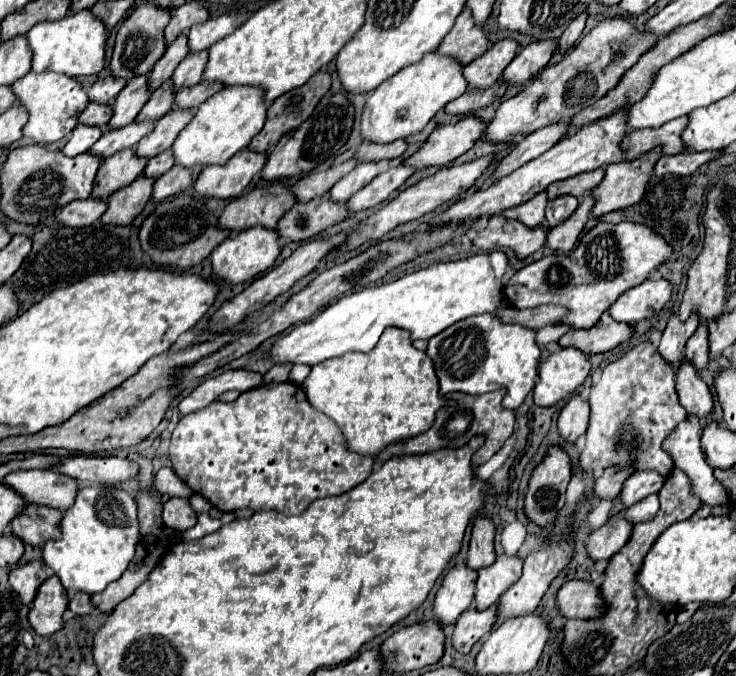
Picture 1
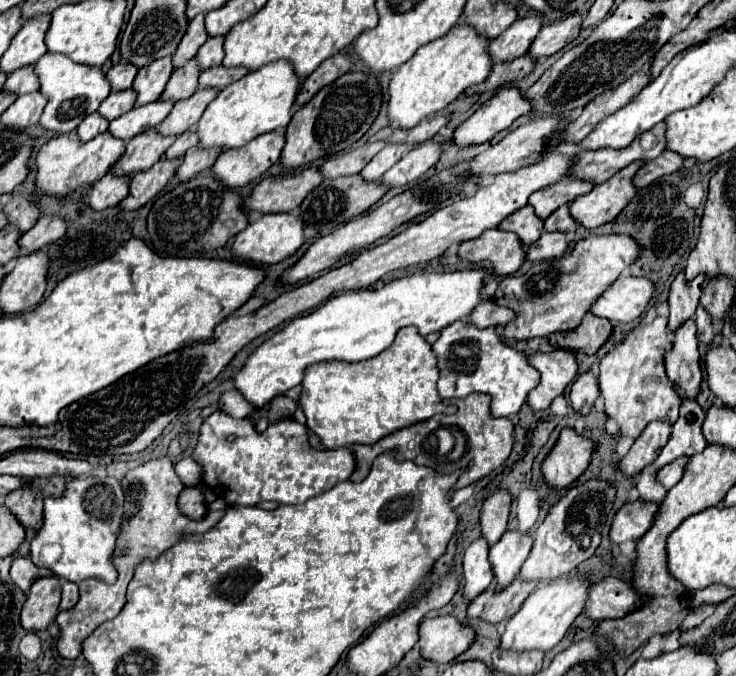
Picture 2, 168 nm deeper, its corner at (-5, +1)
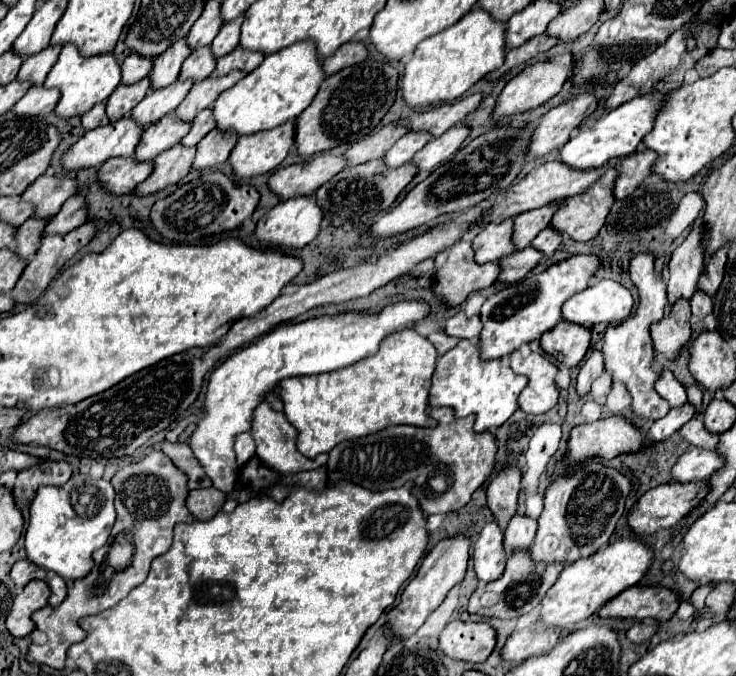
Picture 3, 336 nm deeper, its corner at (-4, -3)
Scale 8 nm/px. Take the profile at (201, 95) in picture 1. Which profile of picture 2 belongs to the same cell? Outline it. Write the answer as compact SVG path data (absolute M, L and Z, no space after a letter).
M222 65L220 67L212 67L212 69L206 69L206 71L200 73L198 87L200 89L206 89L206 87L222 89L222 87L226 87L226 85L242 79L246 73L248 73L246 67L232 67L232 69L222 67Z

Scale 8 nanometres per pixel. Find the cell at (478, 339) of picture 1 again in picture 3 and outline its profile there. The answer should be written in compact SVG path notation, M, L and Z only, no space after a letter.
M463 339L437 361L429 389L429 407L451 407L455 417L475 415L475 431L491 431L501 427L517 409L519 391L527 385L527 377L515 375L501 361L481 361L477 347Z

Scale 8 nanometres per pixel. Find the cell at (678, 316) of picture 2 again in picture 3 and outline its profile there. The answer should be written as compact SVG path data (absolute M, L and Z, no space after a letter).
M697 221L687 235L687 239L671 253L669 279L667 279L667 299L673 305L677 299L691 299L697 289L697 279L705 267L705 223Z

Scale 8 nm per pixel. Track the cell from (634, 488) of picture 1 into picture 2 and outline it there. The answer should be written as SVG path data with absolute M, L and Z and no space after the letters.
M680 457L680 459L676 459L676 461L672 461L672 463L664 465L664 467L660 467L660 469L656 471L656 481L662 483L666 489L674 487L674 485L682 479L682 471L684 471L686 461L688 461L688 459L682 459L682 457Z

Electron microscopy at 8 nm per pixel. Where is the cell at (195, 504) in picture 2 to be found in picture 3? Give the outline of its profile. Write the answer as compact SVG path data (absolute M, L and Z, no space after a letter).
M209 487L209 489L195 489L187 497L187 507L191 515L199 521L207 521L213 515L217 515L223 509L223 503L227 499L227 493Z

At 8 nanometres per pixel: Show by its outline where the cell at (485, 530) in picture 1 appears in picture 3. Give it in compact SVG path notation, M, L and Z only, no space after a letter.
M517 465L503 467L487 487L487 503L495 515L495 521L505 527L517 511L517 497L521 491L521 469Z

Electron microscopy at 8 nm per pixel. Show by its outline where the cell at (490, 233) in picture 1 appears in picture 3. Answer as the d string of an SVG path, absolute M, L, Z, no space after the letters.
M463 237L459 243L453 243L451 247L437 253L437 257L435 257L435 287L433 287L433 293L447 307L457 307L457 305L461 305L465 301L465 297L469 293L481 291L481 289L487 289L489 285L493 285L497 275L499 275L499 265L497 263L487 263L487 265L477 265L475 263L469 237Z

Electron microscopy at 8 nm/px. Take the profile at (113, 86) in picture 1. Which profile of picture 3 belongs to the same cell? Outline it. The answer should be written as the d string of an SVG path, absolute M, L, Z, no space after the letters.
M131 53L123 63L123 79L121 79L121 83L125 83L125 85L137 83L139 79L149 75L151 67L153 67L153 59L147 59L147 57L139 55L139 53Z

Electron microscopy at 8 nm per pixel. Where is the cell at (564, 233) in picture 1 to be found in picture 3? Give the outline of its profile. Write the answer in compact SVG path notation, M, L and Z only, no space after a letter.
M527 247L523 251L515 251L515 255L507 255L499 261L501 273L497 277L497 281L513 285L517 281L521 281L529 271L533 271L539 263L539 259L543 257L543 253L535 251L533 247Z

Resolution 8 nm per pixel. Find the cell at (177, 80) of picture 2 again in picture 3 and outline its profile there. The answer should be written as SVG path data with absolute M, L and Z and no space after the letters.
M209 45L193 49L181 67L179 79L193 79L193 81L207 79L215 71L215 63L217 61L215 61L215 55L211 53Z

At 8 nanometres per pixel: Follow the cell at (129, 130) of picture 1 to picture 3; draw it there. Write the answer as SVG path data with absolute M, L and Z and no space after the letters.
M189 79L189 81L175 81L167 87L149 91L149 95L131 111L133 119L143 127L155 123L163 115L167 115L179 107L179 103L187 97L191 85L193 85L193 81Z

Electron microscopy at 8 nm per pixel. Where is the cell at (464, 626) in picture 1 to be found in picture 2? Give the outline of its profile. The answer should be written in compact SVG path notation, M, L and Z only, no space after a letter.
M514 579L514 583L500 593L494 593L494 585L490 585L488 591L478 595L470 603L468 617L484 619L488 623L500 623L504 619L510 619L514 613L518 613L524 599L534 591L536 585L538 583L526 583L526 581Z

